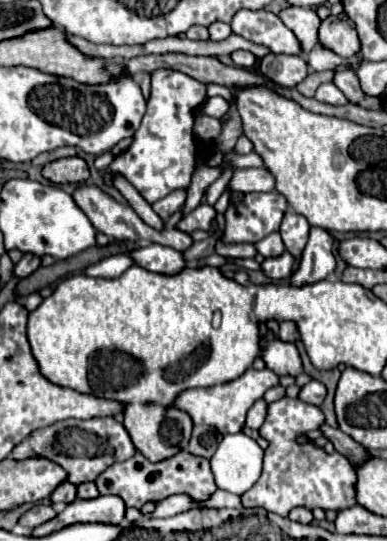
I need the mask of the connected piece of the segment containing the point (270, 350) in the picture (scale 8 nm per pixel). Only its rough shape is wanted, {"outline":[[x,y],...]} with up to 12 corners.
{"outline":[[273,331],[259,339],[261,359],[277,375],[303,371],[299,351]]}

